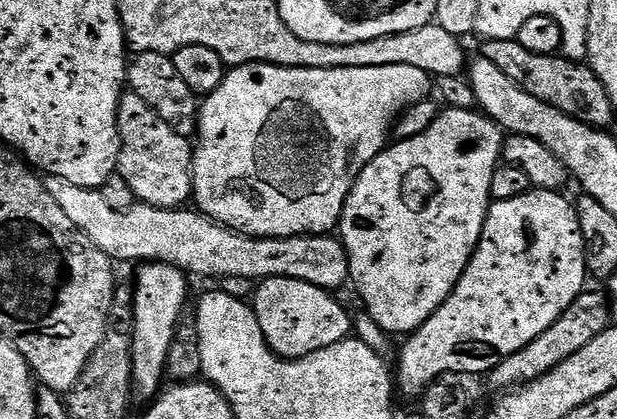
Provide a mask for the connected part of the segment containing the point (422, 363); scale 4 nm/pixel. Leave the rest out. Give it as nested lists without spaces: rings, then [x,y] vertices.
[[[531,188],[529,193],[520,195],[516,199],[495,201],[491,204],[490,210],[486,212],[486,222],[482,228],[478,246],[475,247],[472,259],[468,263],[464,275],[456,283],[452,295],[448,295],[446,302],[418,330],[409,334],[407,341],[410,342],[402,349],[402,358],[398,361],[398,369],[396,365],[396,385],[400,390],[401,396],[403,393],[406,397],[421,398],[426,388],[429,387],[430,382],[445,373],[489,374],[501,361],[508,359],[508,355],[516,355],[516,351],[528,347],[528,343],[532,343],[532,339],[536,339],[544,331],[548,331],[548,327],[552,327],[552,323],[556,323],[556,319],[563,317],[568,311],[568,307],[572,307],[574,300],[587,288],[588,274],[586,272],[586,252],[584,251],[582,228],[578,222],[578,211],[572,204],[572,201],[570,205],[569,199],[562,196],[566,195],[553,189]]]

